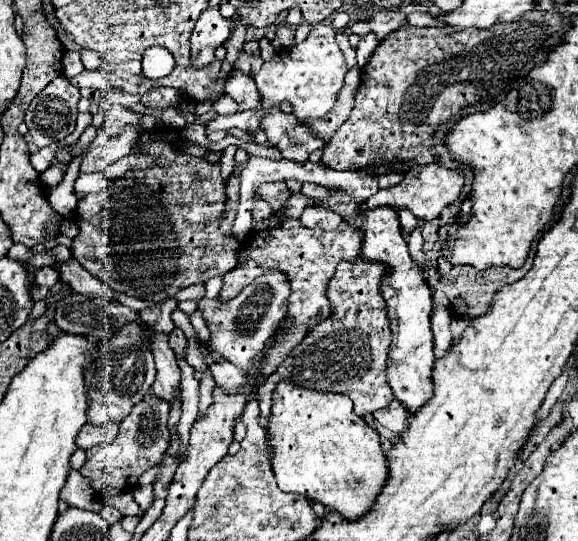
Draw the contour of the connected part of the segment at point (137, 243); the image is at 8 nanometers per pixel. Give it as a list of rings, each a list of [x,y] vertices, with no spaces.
[[[166,127],[166,129],[160,129],[160,131],[146,131],[146,129],[140,129],[140,139],[134,147],[134,151],[146,151],[146,153],[152,153],[158,157],[158,163],[150,169],[136,169],[136,171],[128,171],[122,179],[118,179],[116,183],[108,185],[104,191],[100,193],[94,193],[94,195],[84,195],[80,201],[78,201],[78,227],[80,227],[80,233],[78,237],[74,239],[72,243],[72,255],[80,261],[80,265],[90,271],[92,275],[96,275],[98,279],[102,279],[110,291],[118,293],[126,293],[126,295],[132,295],[132,297],[138,297],[138,299],[144,299],[148,303],[160,303],[172,295],[176,295],[180,289],[184,287],[190,287],[190,285],[196,285],[196,283],[206,283],[210,277],[216,277],[216,275],[224,275],[228,273],[230,269],[234,269],[236,265],[236,259],[238,259],[238,249],[240,249],[240,243],[232,237],[226,237],[224,233],[220,233],[218,225],[218,215],[222,213],[224,209],[224,201],[226,201],[226,195],[224,195],[224,181],[220,177],[220,167],[218,165],[210,165],[206,163],[204,159],[198,159],[198,157],[192,157],[192,155],[186,155],[182,153],[180,149],[172,149],[172,143],[178,141],[178,135],[174,135],[176,131]]]

